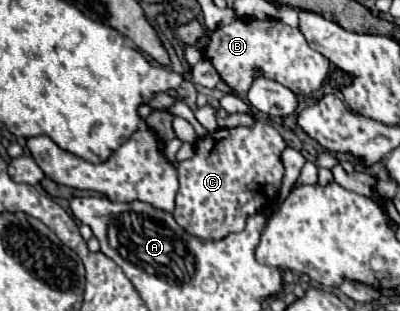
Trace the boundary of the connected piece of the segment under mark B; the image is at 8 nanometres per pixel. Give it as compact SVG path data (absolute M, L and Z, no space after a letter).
M236 18L232 24L222 26L212 34L208 46L204 48L204 56L214 64L222 80L238 94L244 94L250 88L254 70L262 70L262 74L278 80L294 94L310 96L322 86L330 68L330 62L308 46L298 28L290 28L280 20Z

